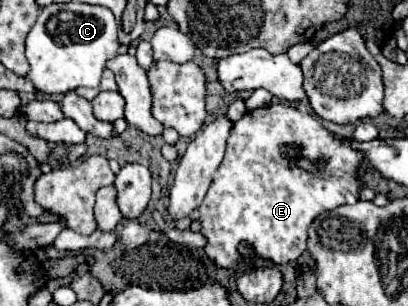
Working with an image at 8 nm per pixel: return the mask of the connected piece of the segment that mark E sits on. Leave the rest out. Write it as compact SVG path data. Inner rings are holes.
M275 103L247 111L233 125L231 137L227 139L225 159L213 175L213 183L199 207L203 225L201 233L207 237L207 257L211 257L217 267L231 267L243 257L251 263L257 263L259 259L273 261L275 265L293 263L305 251L307 231L323 211L333 211L339 205L353 205L359 201L359 193L363 189L363 179L359 177L361 163L363 151L353 149L347 139L339 139L315 117L301 113L291 105ZM299 159L307 159L311 163L325 161L327 179L319 179L319 173L305 171L297 163Z

